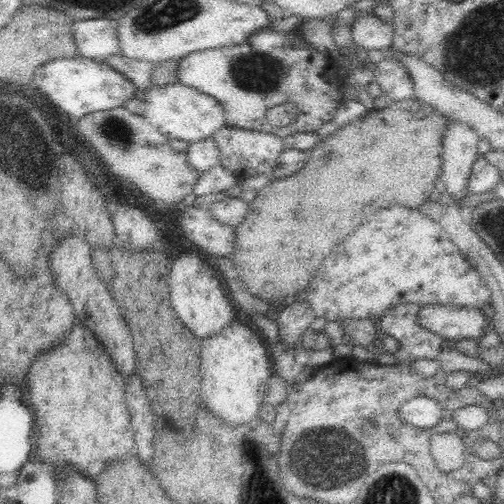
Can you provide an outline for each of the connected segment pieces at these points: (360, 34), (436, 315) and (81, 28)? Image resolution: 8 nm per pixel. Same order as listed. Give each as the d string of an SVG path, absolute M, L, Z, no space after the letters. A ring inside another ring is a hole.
M374 14L358 16L352 26L352 44L356 45L361 54L374 50L386 50L393 41L392 26L378 20Z
M428 304L418 309L417 324L445 340L478 339L489 329L490 319L488 311L484 315L473 308Z
M90 18L72 22L69 32L74 39L79 56L101 60L118 55L117 20Z

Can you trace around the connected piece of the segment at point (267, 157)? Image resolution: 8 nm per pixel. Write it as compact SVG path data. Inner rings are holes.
M222 127L211 136L219 150L219 165L231 172L238 180L246 180L251 176L265 175L269 180L275 178L274 166L278 156L284 152L284 139L274 134L236 128Z

